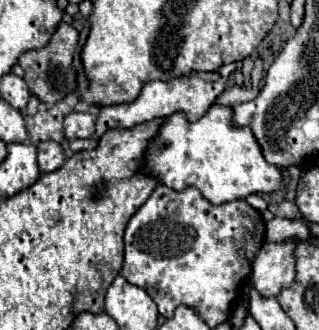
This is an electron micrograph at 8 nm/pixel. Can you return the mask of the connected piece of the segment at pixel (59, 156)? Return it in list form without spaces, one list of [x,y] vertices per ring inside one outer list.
[[[42,141],[38,143],[38,165],[40,165],[40,173],[50,173],[56,171],[58,167],[62,167],[66,161],[64,149],[60,143],[56,141]]]

